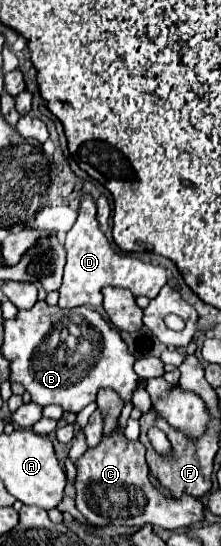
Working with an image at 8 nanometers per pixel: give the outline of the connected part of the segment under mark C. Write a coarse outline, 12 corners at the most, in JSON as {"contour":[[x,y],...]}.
{"contour":[[119,425],[75,461],[93,525],[185,529],[199,499],[155,487],[141,441]]}

